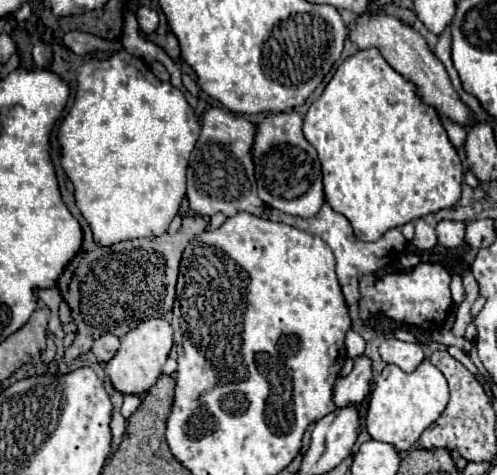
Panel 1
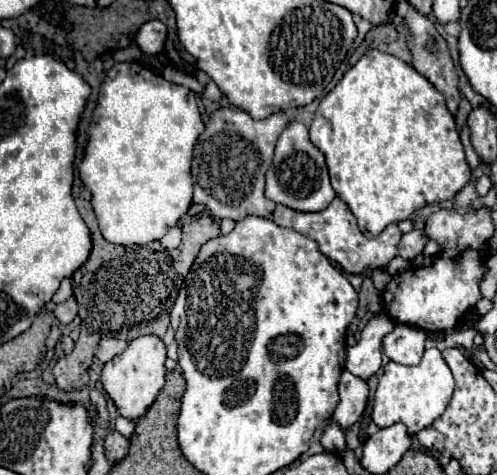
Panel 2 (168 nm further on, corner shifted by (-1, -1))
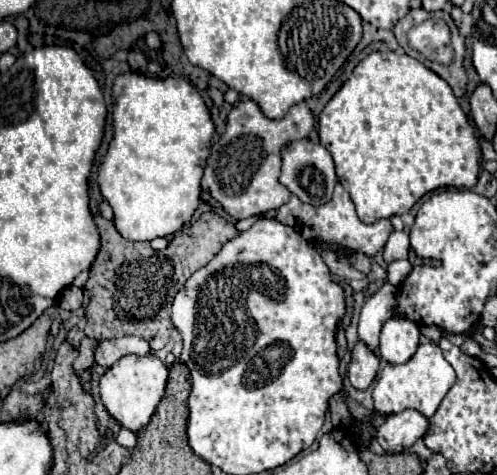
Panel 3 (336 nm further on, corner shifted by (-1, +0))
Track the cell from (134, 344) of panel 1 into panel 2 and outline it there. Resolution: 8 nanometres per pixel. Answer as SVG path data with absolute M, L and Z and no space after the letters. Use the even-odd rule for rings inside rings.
M141 335L133 341L129 341L127 349L113 357L113 361L107 361L101 373L101 383L107 391L107 395L115 401L121 415L129 419L137 419L145 415L145 409L155 401L157 393L161 391L165 383L165 359L167 359L167 347L157 335Z

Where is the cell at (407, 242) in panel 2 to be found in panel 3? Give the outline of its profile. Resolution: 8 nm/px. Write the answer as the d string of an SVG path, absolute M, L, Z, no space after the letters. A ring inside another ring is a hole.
M391 232L383 248L383 260L389 264L393 260L407 258L407 254L409 254L409 236L405 232Z

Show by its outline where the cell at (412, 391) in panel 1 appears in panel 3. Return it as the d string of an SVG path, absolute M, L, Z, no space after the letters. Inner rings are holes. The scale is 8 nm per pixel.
M435 342L419 344L413 358L405 364L393 366L387 364L381 370L381 376L373 390L375 410L381 414L397 414L405 408L417 408L425 416L433 416L433 412L439 408L441 400L449 392L449 388L455 384L455 370L453 366L443 358L441 348Z

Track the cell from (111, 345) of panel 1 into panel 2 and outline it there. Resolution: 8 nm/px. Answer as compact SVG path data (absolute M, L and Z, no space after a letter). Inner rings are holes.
M101 339L97 349L95 349L95 357L101 361L101 363L107 363L111 361L115 355L123 353L127 347L127 341L121 341L121 339Z

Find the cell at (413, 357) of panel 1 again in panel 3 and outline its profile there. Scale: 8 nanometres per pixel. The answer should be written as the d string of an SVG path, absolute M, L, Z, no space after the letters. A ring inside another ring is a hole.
M389 318L381 330L379 354L391 364L405 364L419 346L419 324L407 318Z

